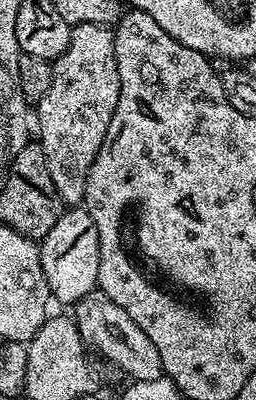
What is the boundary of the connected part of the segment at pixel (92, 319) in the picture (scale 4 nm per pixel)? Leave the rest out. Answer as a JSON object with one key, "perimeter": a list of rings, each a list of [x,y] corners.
{"perimeter":[[[94,290],[78,300],[74,305],[73,322],[75,330],[79,333],[81,342],[89,347],[94,353],[103,356],[121,366],[126,377],[132,381],[156,380],[163,375],[159,350],[151,342],[147,334],[135,322],[131,321],[127,310],[118,306],[107,298],[105,292]]]}

